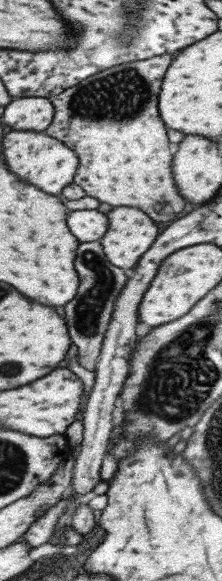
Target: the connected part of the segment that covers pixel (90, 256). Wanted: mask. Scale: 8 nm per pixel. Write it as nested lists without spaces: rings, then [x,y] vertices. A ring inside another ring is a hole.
[[[99,241],[78,244],[74,268],[78,272],[80,284],[78,284],[76,296],[64,306],[66,326],[68,326],[68,334],[70,334],[72,344],[78,346],[78,364],[86,371],[95,371],[104,332],[111,320],[116,297],[120,295],[120,291],[124,287],[126,276],[121,268],[106,260]]]

